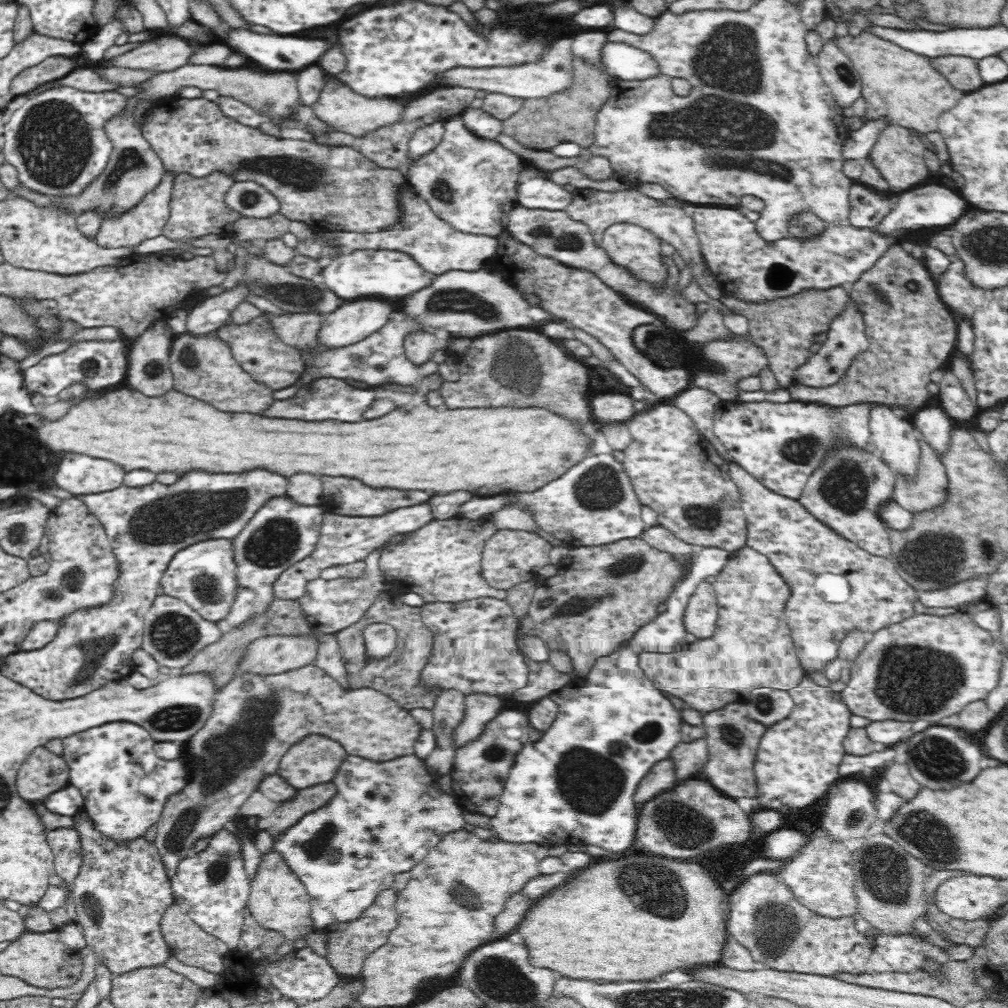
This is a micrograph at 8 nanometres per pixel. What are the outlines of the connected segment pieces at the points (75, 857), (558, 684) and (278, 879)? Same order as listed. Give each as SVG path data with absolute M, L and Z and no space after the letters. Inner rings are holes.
M71 828L54 829L48 832L47 840L54 856L55 873L73 886L83 864L78 831Z
M528 659L526 664L530 669L528 682L514 692L514 698L520 702L534 702L546 694L560 690L572 681L568 673L559 672L549 661L536 662Z
M272 848L267 854L263 854L256 875L251 878L250 888L247 906L264 930L280 931L292 947L296 940L306 939L306 936L316 930L310 918L310 896L307 895L306 887L298 876L291 872L276 849Z

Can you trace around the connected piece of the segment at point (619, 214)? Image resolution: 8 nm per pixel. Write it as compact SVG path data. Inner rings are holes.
M637 188L616 190L616 192L596 191L592 189L581 189L575 192L571 203L565 211L572 220L584 223L593 236L594 243L601 247L604 231L613 224L626 223L637 224L639 227L654 233L660 242L666 242L675 248L690 271L690 278L710 297L712 303L719 303L724 292L721 290L720 282L714 275L708 272L704 262L697 232L695 231L694 219L679 204L664 204L663 201L653 199L638 191Z

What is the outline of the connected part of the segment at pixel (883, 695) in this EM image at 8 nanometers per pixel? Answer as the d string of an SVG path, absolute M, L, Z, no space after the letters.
M970 610L945 616L930 614L914 614L902 622L891 624L869 636L865 647L850 662L850 681L839 693L843 703L856 716L864 716L868 720L902 720L916 722L940 722L946 716L959 712L974 700L984 700L986 692L998 684L1003 665L1003 653L994 642L993 635L985 628L978 626Z

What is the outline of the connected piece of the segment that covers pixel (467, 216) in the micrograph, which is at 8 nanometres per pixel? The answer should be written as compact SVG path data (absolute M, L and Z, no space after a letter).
M462 114L444 122L444 138L430 153L409 161L408 182L430 205L439 219L466 234L496 237L506 232L507 216L514 204L514 180L518 180L518 155L494 140L482 140L466 130Z

